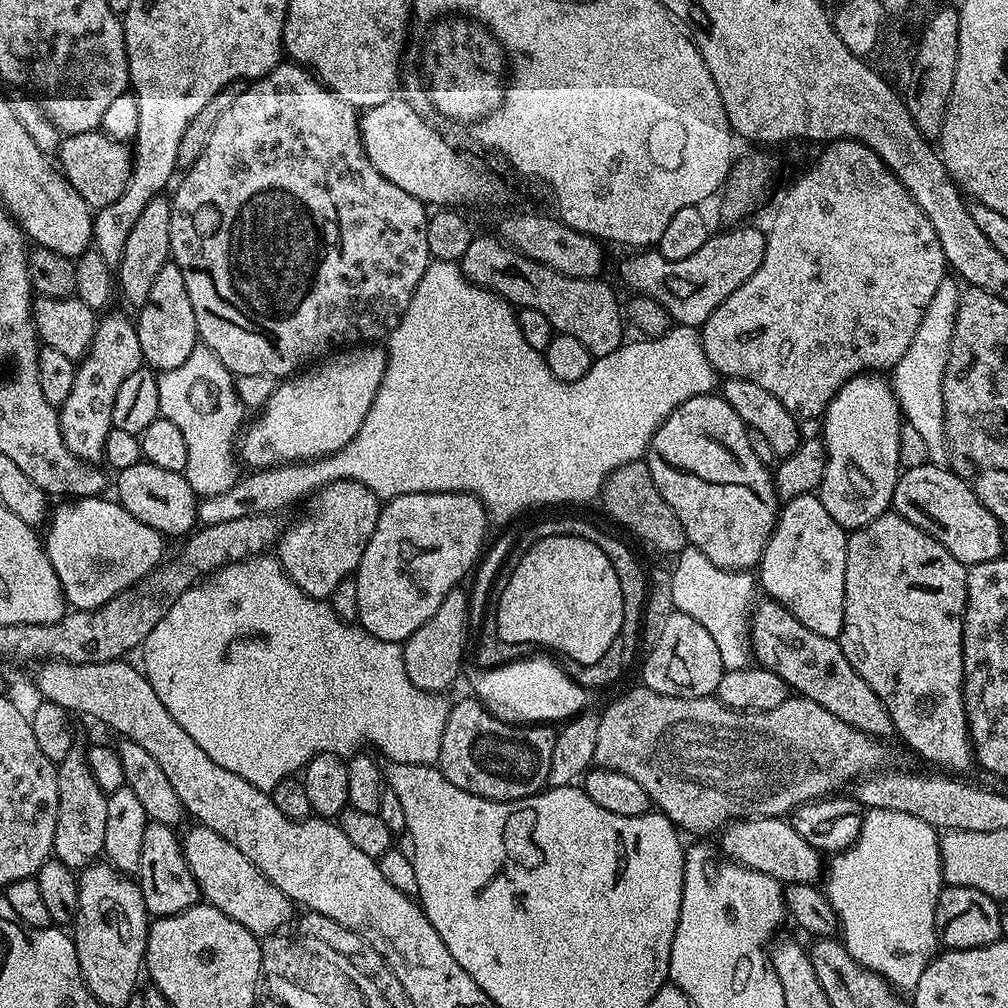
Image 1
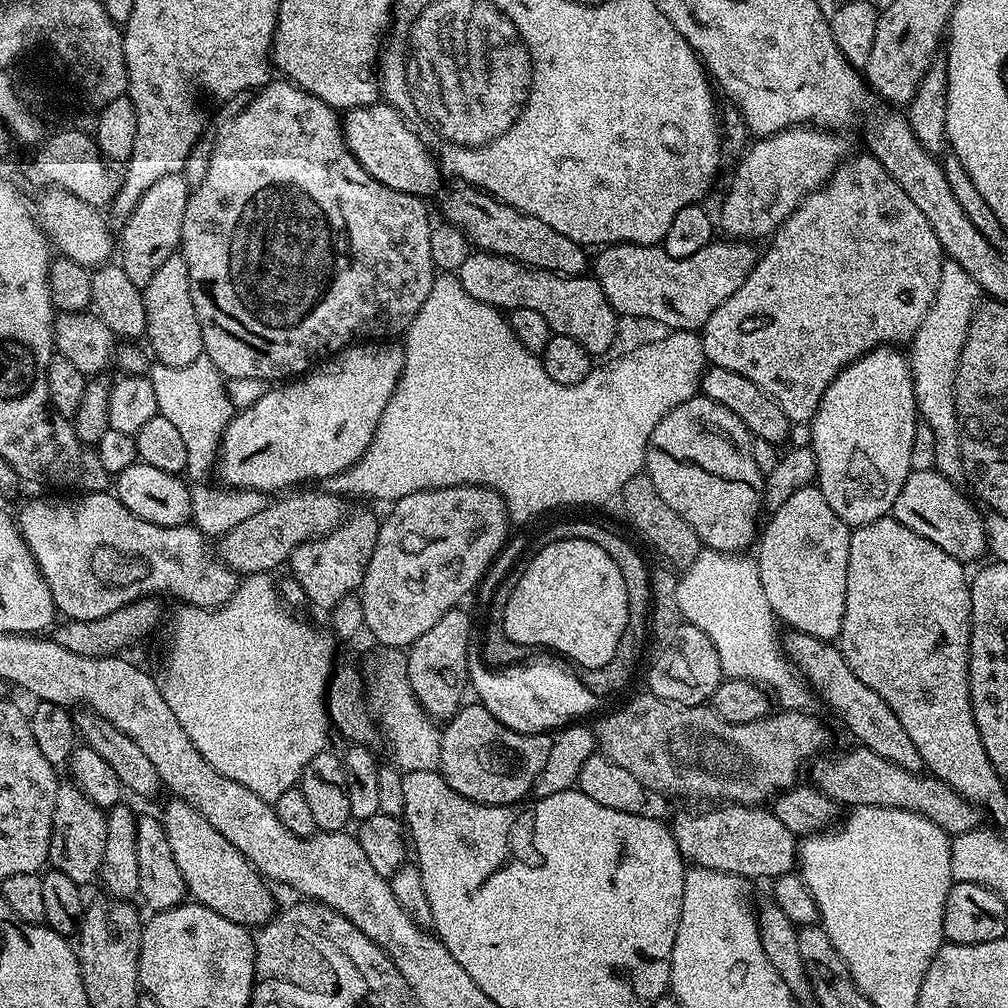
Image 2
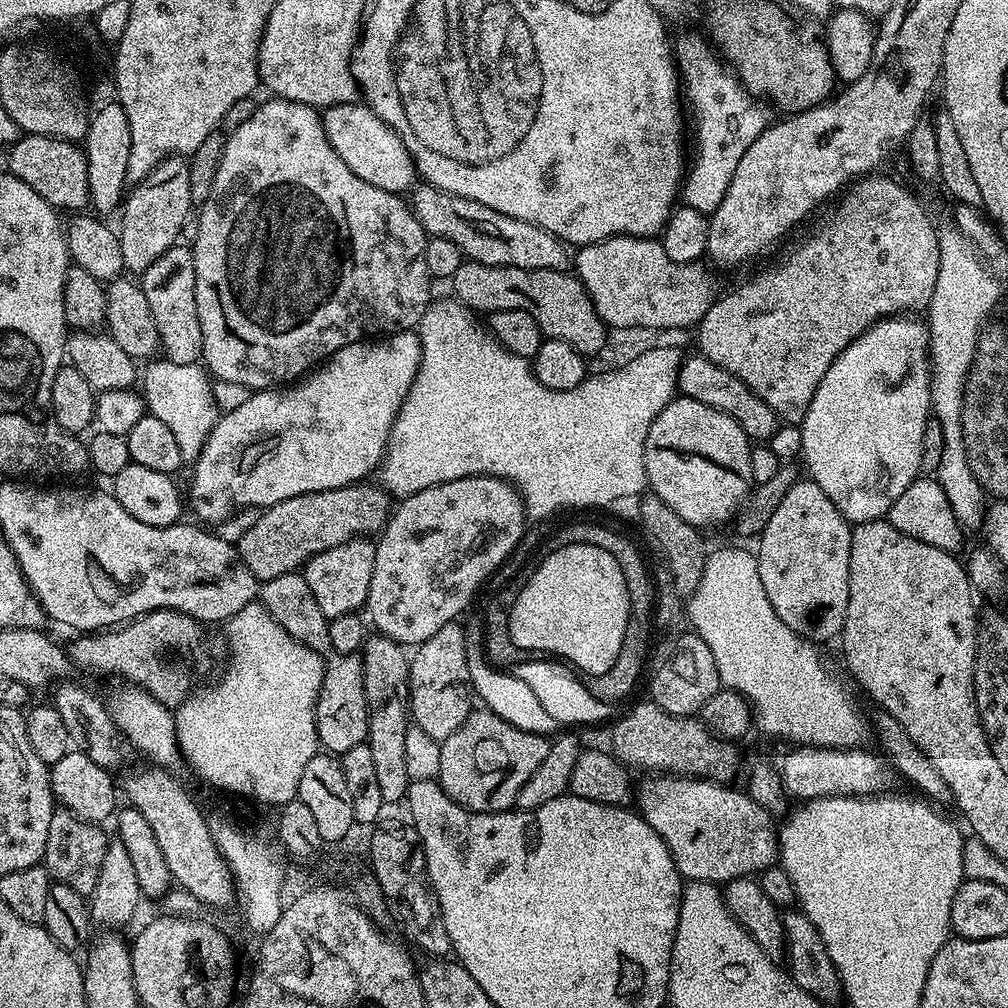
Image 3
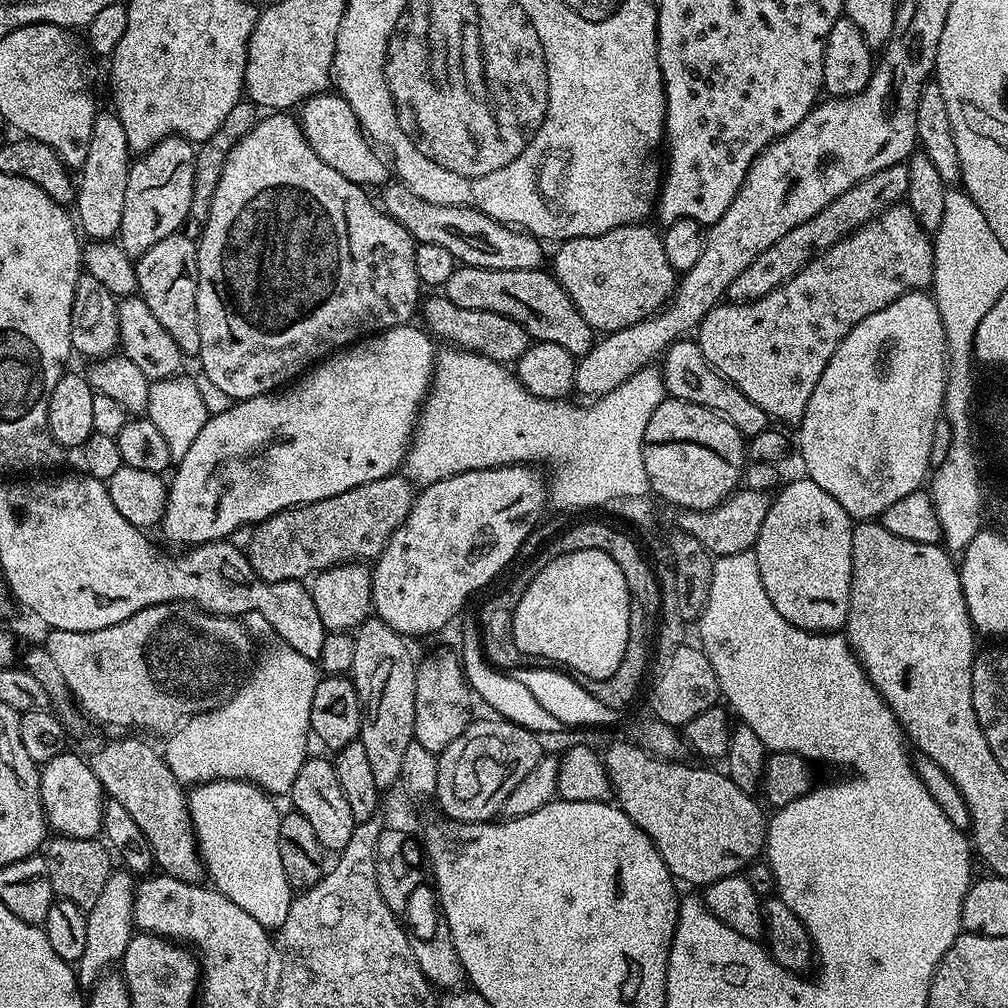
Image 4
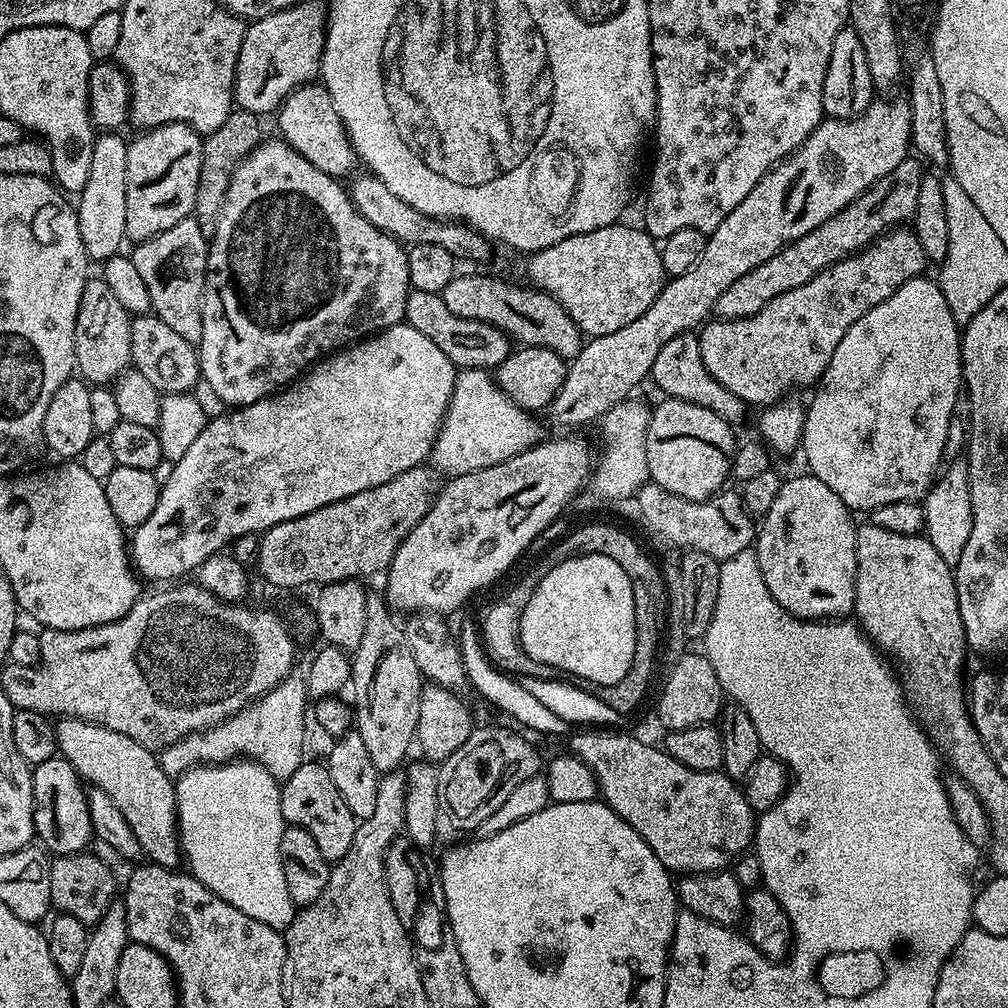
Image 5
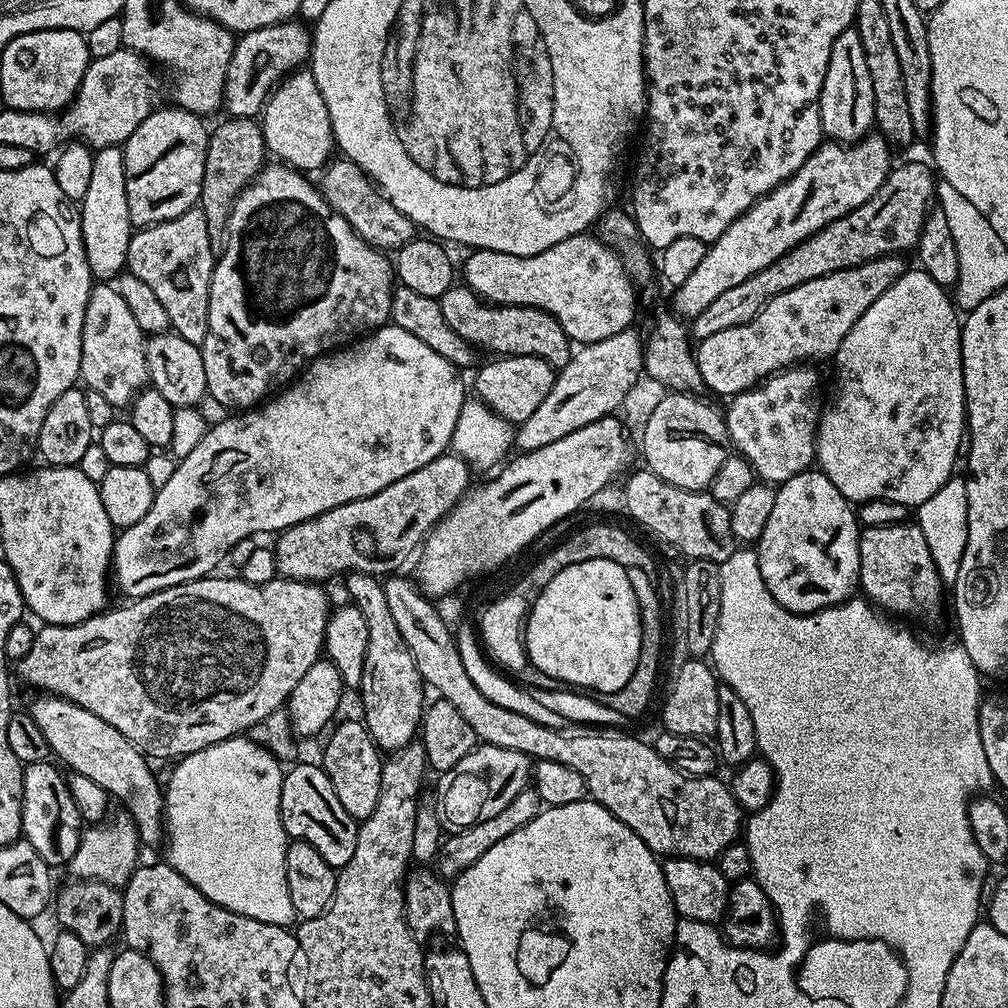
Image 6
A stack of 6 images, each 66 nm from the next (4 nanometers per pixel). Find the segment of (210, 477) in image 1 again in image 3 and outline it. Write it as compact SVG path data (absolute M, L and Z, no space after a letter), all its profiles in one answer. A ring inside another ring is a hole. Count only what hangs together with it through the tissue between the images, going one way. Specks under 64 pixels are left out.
M167 358L153 359L148 366L142 372L142 395L147 411L174 434L184 461L195 462L218 419L209 373L199 363L175 364Z

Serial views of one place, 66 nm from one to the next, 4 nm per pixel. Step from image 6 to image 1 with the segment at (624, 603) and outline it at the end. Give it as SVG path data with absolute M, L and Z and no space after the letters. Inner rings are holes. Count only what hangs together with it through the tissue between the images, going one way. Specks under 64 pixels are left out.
M556 535L537 539L535 551L531 552L531 556L524 560L519 572L513 576L500 607L499 628L504 637L508 638L508 643L525 646L541 644L544 648L561 652L569 661L590 664L598 662L598 658L610 650L614 638L618 638L620 633L623 617L622 586L614 574L610 559L594 542Z

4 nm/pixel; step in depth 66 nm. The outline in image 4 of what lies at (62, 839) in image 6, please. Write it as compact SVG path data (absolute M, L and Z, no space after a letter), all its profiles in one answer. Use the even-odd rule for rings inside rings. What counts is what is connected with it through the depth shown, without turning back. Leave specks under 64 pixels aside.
M66 750L58 754L58 758L50 758L50 762L40 768L40 797L44 818L47 827L57 836L94 840L101 835L104 826L104 788L87 759L72 751Z

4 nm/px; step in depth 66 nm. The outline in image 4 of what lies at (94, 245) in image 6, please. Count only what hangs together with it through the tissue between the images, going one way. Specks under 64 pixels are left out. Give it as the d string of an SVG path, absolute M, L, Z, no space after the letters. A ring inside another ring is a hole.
M97 111L94 130L90 130L90 151L86 153L86 162L78 172L78 191L74 201L78 228L85 237L88 235L92 240L112 240L119 233L129 167L130 153L122 122L116 117L115 111Z

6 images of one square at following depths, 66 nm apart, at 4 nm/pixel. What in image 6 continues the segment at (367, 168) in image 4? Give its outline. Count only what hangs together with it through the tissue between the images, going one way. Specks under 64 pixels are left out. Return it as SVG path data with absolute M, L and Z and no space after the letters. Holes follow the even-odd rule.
M297 70L284 77L272 90L272 95L264 104L259 117L260 129L264 135L264 147L272 152L277 161L283 162L305 174L323 169L333 159L336 139L330 126L330 110L326 110L326 102L322 98L322 90L318 90L318 82L314 82L311 70Z

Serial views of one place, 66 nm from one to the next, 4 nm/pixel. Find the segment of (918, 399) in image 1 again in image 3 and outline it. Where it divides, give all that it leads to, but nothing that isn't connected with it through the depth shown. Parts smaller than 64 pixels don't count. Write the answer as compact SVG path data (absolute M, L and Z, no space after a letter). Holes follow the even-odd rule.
M956 204L954 210L952 224L941 227L938 232L938 282L926 309L928 359L932 365L931 415L935 423L936 420L940 423L940 436L944 439L940 448L940 465L934 472L934 478L942 486L961 528L980 530L984 527L986 493L978 478L974 478L974 470L970 470L970 458L966 458L962 402L964 383L976 357L976 343L986 327L984 319L995 310L1004 292L1004 264L1000 255L1004 252L1005 241L977 209Z

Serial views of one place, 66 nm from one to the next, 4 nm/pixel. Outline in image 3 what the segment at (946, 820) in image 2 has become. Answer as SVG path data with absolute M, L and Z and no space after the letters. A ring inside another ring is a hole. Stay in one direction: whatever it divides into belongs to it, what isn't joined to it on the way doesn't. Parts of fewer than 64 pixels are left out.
M796 746L791 750L793 752L786 753L780 764L778 762L778 775L780 785L795 801L821 800L823 796L879 796L891 789L888 787L892 784L893 773L886 767L885 759L878 754L871 756L863 747Z

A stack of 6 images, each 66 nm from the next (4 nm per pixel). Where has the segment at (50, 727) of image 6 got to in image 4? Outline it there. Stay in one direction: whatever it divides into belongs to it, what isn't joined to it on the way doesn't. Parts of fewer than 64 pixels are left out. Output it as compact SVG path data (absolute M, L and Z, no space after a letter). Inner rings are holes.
M108 740L93 750L92 756L87 757L87 762L94 770L98 782L103 786L105 797L117 800L125 808L126 814L130 814L130 818L138 822L152 851L155 867L163 875L173 876L182 882L201 883L206 873L204 861L200 859L200 849L196 846L196 831L192 829L186 788L178 778L174 778L174 774L170 774L163 755L140 740Z

